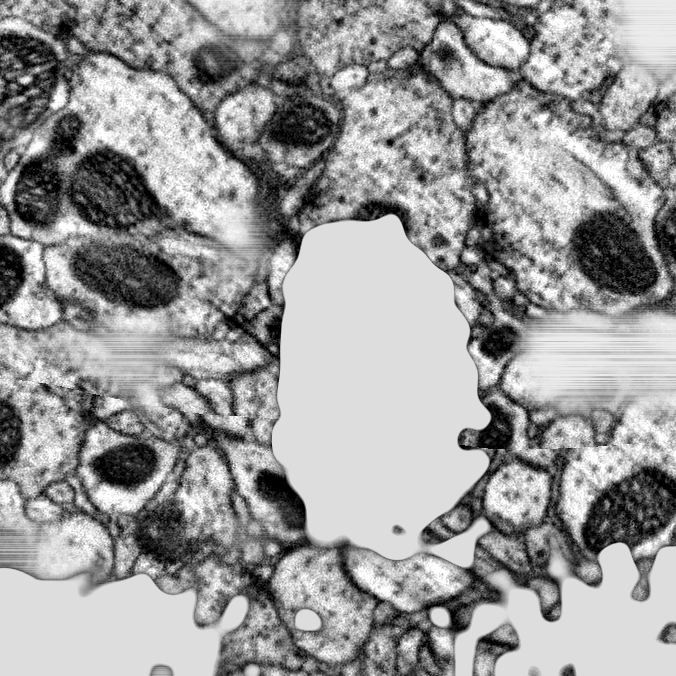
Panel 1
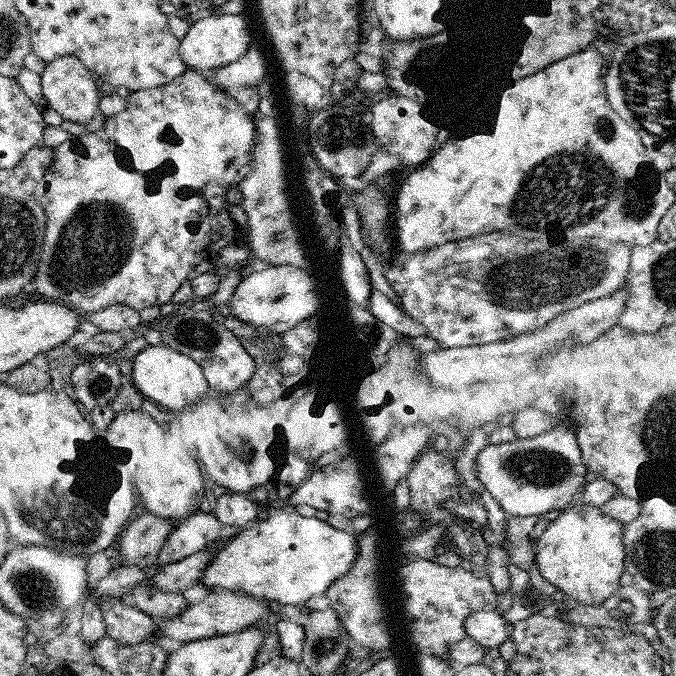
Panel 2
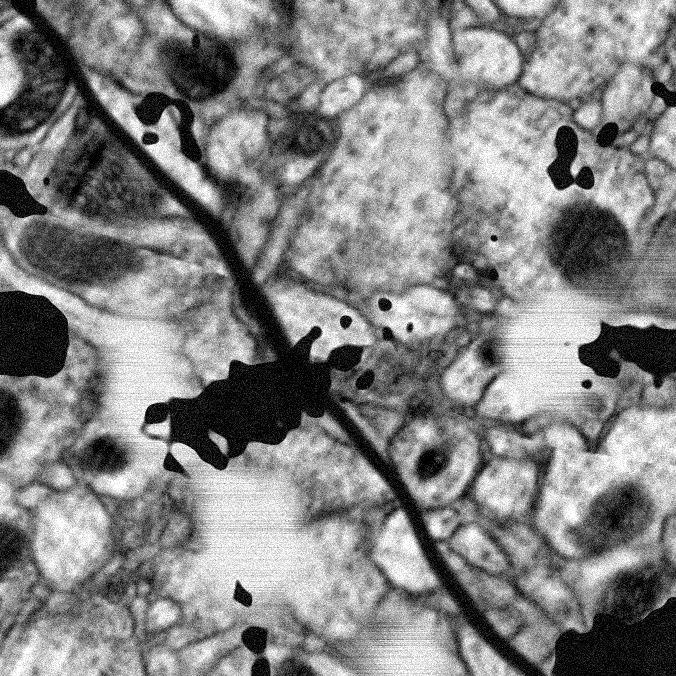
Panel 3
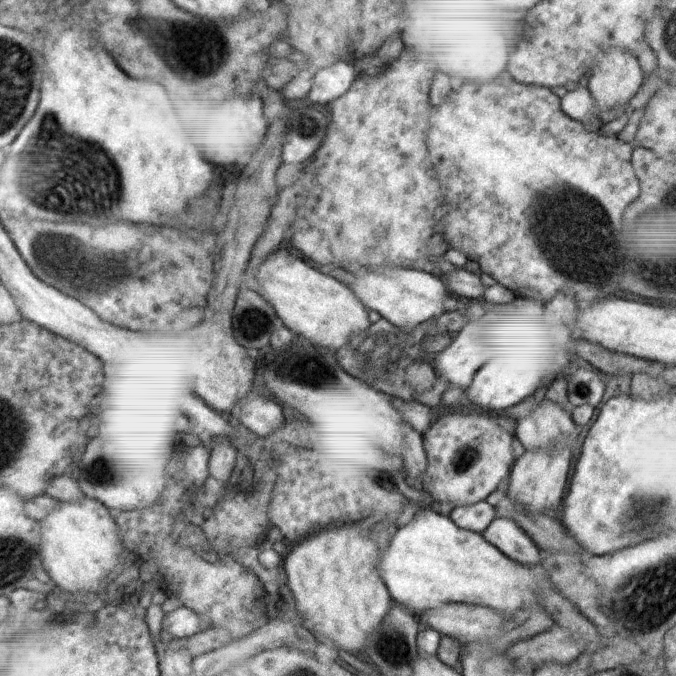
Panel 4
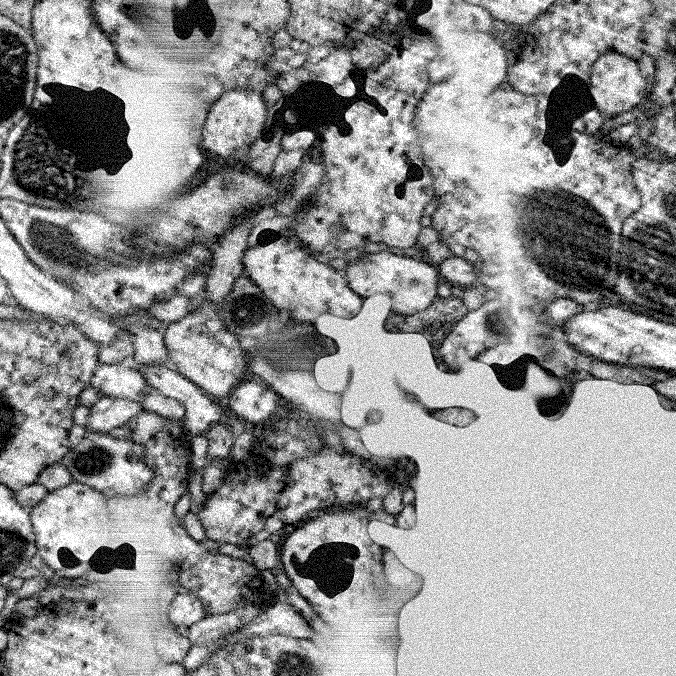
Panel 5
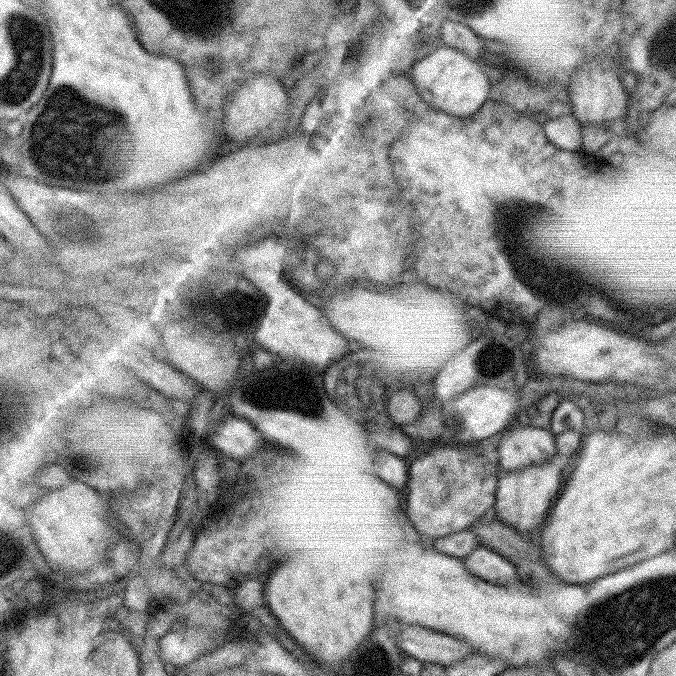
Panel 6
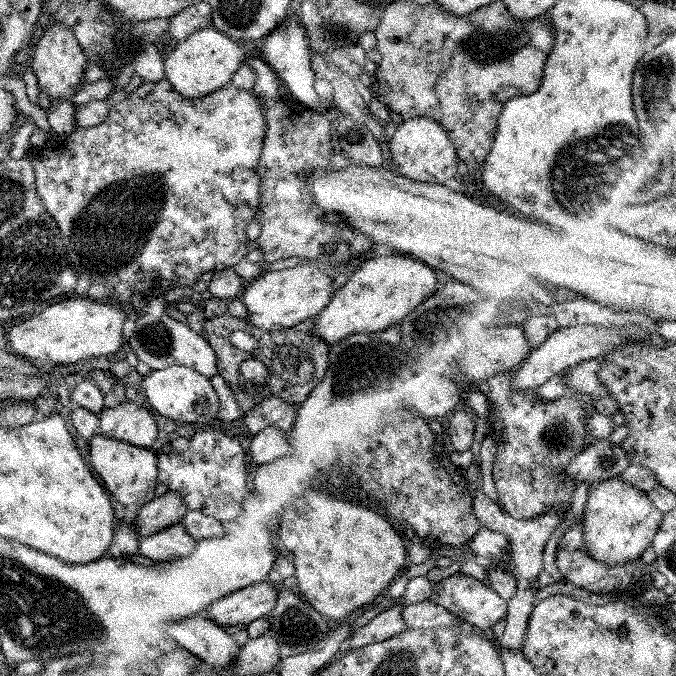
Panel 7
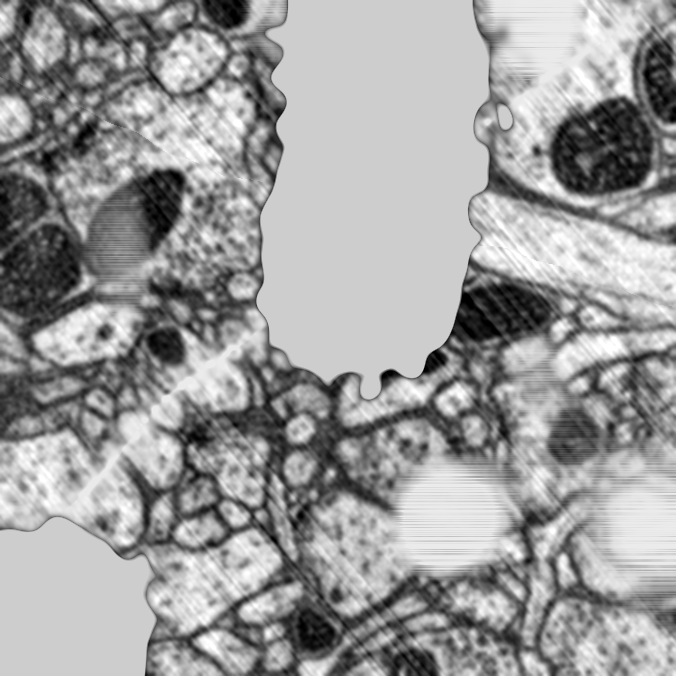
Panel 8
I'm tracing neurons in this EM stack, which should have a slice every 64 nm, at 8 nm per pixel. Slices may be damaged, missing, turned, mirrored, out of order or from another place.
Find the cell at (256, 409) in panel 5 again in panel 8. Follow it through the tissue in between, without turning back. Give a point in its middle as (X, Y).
(461, 396)

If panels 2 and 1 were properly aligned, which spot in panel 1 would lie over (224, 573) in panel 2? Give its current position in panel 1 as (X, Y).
(467, 579)

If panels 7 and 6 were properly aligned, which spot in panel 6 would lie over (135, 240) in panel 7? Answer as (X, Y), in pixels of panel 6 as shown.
(518, 261)

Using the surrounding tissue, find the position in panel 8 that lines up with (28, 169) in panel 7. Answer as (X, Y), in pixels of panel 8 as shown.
(39, 173)

